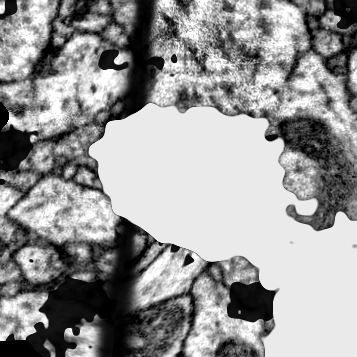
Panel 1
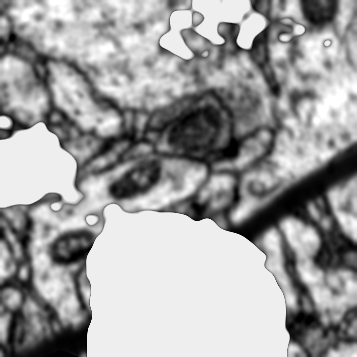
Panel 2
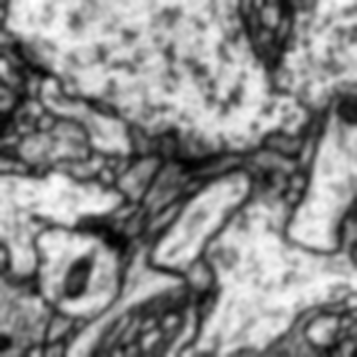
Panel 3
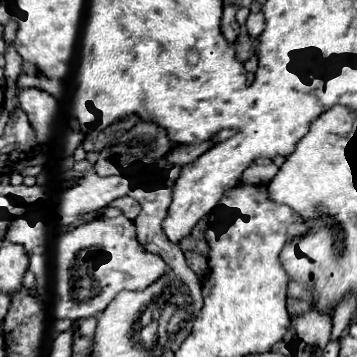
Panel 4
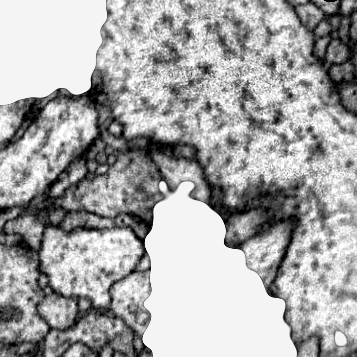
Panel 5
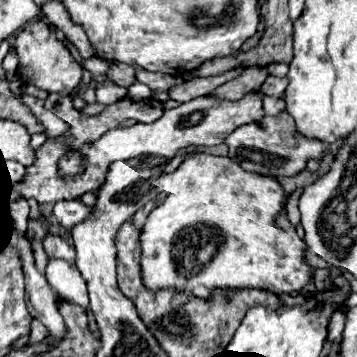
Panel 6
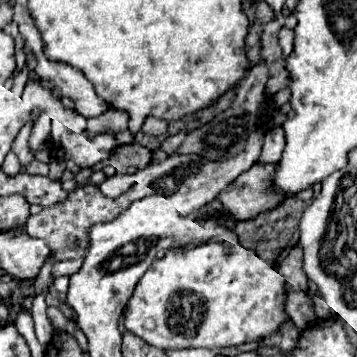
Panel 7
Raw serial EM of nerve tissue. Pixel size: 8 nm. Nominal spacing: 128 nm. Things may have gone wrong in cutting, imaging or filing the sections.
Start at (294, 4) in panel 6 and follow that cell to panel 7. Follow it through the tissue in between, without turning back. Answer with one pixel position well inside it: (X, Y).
(287, 37)

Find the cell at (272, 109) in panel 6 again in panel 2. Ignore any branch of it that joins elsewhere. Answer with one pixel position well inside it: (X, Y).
(257, 146)

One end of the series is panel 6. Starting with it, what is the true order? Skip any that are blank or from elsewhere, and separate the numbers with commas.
6, 7, 2, 4, 3, 5, 1

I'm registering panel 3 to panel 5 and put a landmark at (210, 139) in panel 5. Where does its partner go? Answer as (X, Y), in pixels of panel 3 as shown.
(150, 118)

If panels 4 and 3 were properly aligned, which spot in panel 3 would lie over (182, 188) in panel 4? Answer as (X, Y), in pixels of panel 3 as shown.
(209, 193)

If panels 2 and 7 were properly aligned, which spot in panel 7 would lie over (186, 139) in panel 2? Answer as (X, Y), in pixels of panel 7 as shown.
(200, 158)

